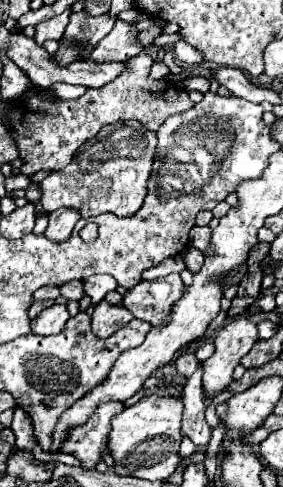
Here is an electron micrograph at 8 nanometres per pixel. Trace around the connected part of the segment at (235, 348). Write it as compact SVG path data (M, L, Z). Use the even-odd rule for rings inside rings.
M234 317L226 323L214 337L214 355L202 363L204 367L204 391L208 393L208 401L214 395L228 389L232 383L232 371L240 363L240 359L252 349L258 341L256 323L248 317Z

